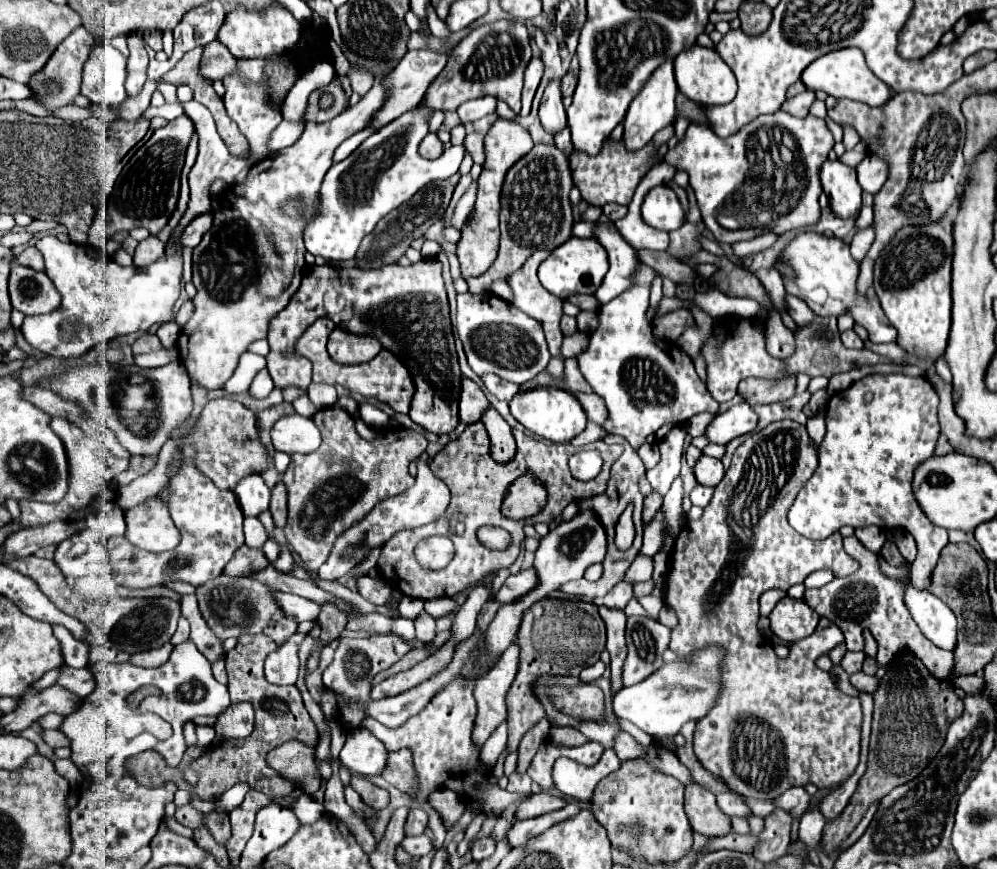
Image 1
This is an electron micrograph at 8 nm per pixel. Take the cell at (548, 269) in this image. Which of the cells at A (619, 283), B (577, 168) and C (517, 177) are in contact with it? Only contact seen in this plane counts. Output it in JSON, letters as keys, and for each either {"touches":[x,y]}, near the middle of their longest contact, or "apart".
{"A":{"touches":[607,260]},"B":"apart","C":{"touches":[561,243]}}

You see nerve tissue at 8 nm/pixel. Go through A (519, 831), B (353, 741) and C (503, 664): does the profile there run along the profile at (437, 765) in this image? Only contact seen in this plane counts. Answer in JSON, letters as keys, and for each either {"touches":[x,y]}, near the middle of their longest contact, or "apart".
{"A":"apart","B":{"touches":[378,738]},"C":{"touches":[475,716]}}

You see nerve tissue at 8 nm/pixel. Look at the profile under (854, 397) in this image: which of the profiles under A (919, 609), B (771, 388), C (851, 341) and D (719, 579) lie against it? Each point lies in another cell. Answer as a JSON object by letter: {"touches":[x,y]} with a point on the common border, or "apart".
{"A":{"touches":[914,586]},"B":"apart","C":"apart","D":{"touches":[790,508]}}

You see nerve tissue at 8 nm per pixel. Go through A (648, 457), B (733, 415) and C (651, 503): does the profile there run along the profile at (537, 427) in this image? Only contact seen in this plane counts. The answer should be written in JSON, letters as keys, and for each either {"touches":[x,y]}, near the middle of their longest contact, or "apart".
{"A":"apart","B":"apart","C":"apart"}

